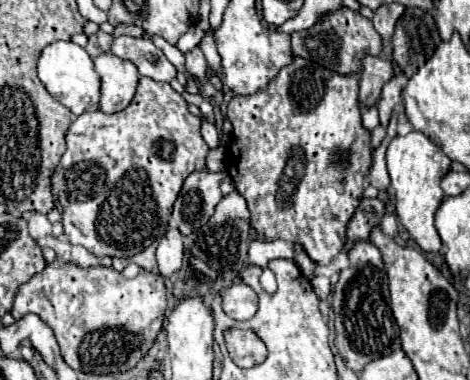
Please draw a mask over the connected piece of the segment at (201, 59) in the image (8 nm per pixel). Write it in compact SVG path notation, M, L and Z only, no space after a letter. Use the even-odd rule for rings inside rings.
M195 46L193 50L189 50L189 52L185 54L185 66L187 66L187 70L189 70L197 80L207 78L207 74L209 74L209 64L207 64L207 60L205 60L205 56L203 56L203 52L201 52L199 46Z

